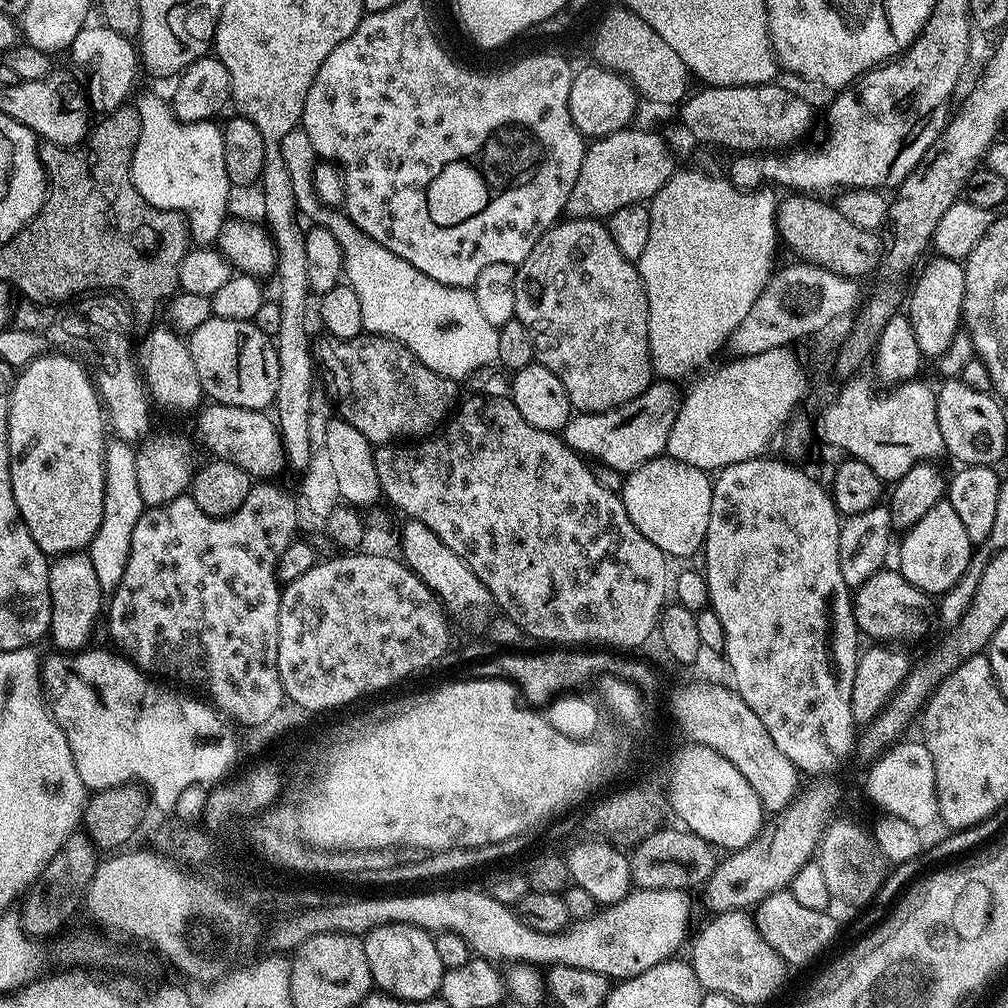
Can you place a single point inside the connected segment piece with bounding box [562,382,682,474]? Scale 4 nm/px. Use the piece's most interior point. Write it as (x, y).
(628, 436)

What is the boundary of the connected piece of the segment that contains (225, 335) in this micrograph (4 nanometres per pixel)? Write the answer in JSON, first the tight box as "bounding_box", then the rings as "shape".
{"bounding_box":[187,316,280,410],"shape":[[[213,316],[211,320],[202,322],[187,337],[190,358],[194,358],[194,370],[198,370],[198,382],[202,386],[204,396],[218,404],[229,404],[235,408],[254,408],[264,410],[276,399],[280,367],[276,345],[258,326],[250,320],[227,320]]]}

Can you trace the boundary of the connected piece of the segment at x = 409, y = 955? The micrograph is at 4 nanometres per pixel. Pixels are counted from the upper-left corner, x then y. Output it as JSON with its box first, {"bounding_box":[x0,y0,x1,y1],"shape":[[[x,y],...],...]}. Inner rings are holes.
{"bounding_box":[363,924,446,1000],"shape":[[[383,924],[363,937],[366,962],[370,962],[373,985],[399,1000],[431,1000],[439,993],[446,969],[438,958],[433,933],[413,924]]]}

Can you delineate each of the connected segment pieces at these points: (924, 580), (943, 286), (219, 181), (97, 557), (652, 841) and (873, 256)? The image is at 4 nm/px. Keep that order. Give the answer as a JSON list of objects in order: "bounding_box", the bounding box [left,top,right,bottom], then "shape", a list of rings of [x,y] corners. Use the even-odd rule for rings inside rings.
[{"bounding_box":[898,502,974,594],"shape":[[[946,502],[930,506],[929,512],[922,514],[922,518],[918,518],[915,526],[907,529],[903,536],[904,541],[900,544],[900,565],[898,565],[898,571],[901,576],[906,578],[906,582],[910,582],[915,588],[923,592],[929,594],[949,592],[958,582],[958,578],[962,578],[962,574],[968,568],[968,563],[972,561],[974,546],[970,542],[970,534],[966,534],[966,530],[962,527],[962,521],[958,519],[954,506],[950,506]]]},{"bounding_box":[906,255,966,358],"shape":[[[937,255],[924,269],[919,269],[920,277],[912,288],[912,293],[906,296],[906,315],[910,326],[914,328],[914,338],[918,340],[918,350],[921,357],[937,358],[950,346],[951,339],[962,328],[962,302],[966,292],[966,280],[964,278],[964,266],[959,259],[948,259],[944,255]]]},{"bounding_box":[132,92,230,246],"shape":[[[144,92],[134,106],[140,115],[140,137],[132,159],[132,179],[142,193],[172,192],[173,209],[183,212],[188,222],[190,240],[196,246],[217,243],[226,220],[229,219],[230,185],[224,157],[224,133],[212,120],[182,122],[160,96]]]},{"bounding_box":[88,438,146,592],"shape":[[[112,438],[105,443],[102,523],[88,547],[99,585],[105,592],[115,591],[122,580],[129,561],[130,538],[146,507],[139,493],[136,454],[137,449],[121,438]]]},{"bounding_box":[628,826,718,890],"shape":[[[660,826],[631,849],[633,852],[630,852],[628,870],[632,875],[631,883],[636,888],[693,890],[699,884],[700,887],[707,885],[718,863],[717,849],[698,834],[680,826],[675,827]]]},{"bounding_box":[776,194,882,278],"shape":[[[788,194],[788,196],[779,201],[776,206],[776,235],[782,241],[783,247],[784,244],[786,247],[789,248],[790,251],[793,252],[793,257],[799,258],[803,263],[806,264],[815,264],[818,267],[822,267],[827,271],[832,271],[836,275],[844,276],[844,277],[851,277],[851,278],[863,278],[862,276],[866,275],[867,272],[875,273],[878,268],[878,263],[882,255],[882,244],[881,241],[876,241],[878,238],[876,232],[867,232],[866,230],[862,230],[858,226],[854,226],[854,222],[849,222],[847,218],[842,218],[842,214],[838,214],[838,210],[828,201],[824,201],[824,198],[817,198],[815,195],[812,194]]]}]

